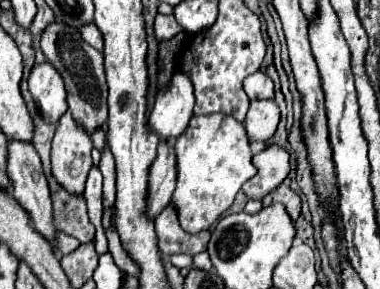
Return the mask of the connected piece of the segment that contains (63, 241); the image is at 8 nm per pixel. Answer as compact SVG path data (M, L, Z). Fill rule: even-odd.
M58 231L58 237L56 237L56 255L58 255L58 257L68 255L68 253L72 253L72 251L78 249L78 247L80 247L80 241L78 241L78 239L68 237L68 235L64 235L62 231Z

